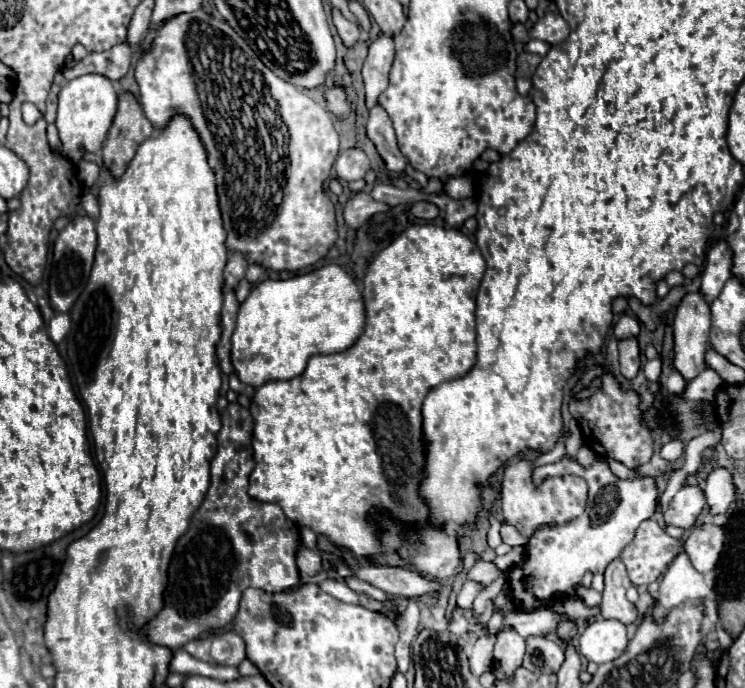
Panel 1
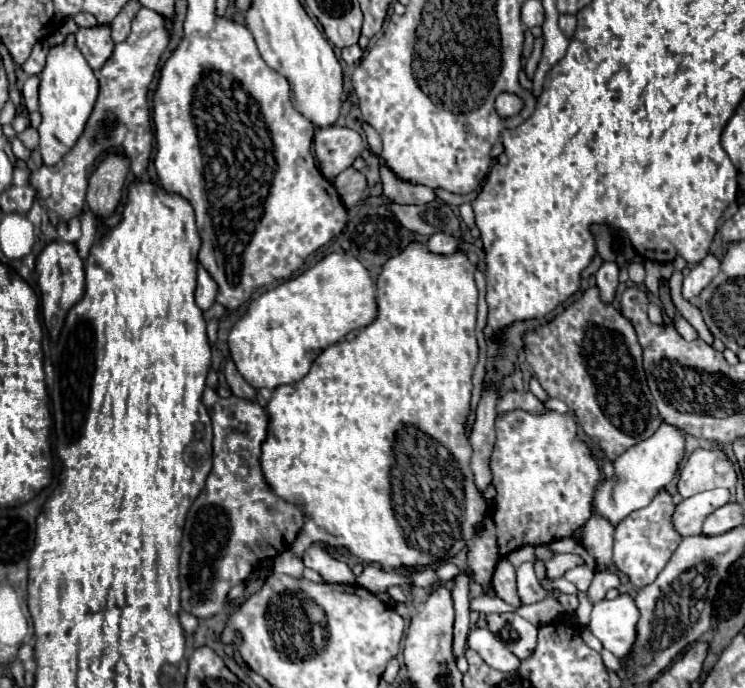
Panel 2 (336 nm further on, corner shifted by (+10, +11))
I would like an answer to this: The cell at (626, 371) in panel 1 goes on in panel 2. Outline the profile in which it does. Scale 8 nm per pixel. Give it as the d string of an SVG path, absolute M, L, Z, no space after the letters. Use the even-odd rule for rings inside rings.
M604 263L596 273L596 285L600 291L600 297L606 305L614 301L616 289L618 289L618 265L616 263Z

